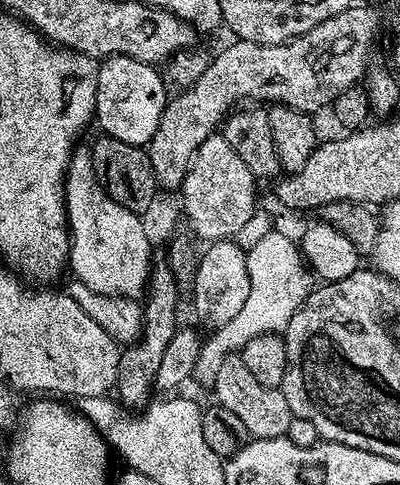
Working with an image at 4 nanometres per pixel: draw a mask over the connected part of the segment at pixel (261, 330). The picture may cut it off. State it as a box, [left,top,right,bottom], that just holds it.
[192,229,315,385]

